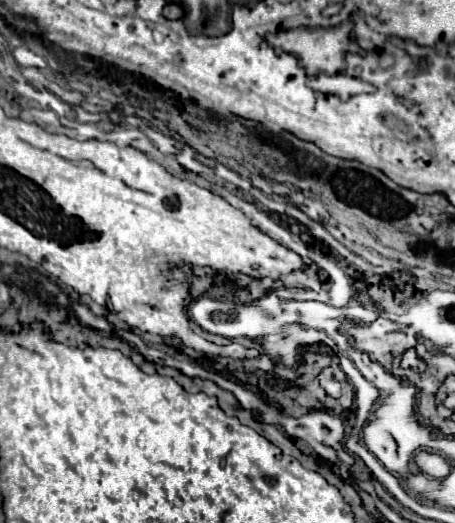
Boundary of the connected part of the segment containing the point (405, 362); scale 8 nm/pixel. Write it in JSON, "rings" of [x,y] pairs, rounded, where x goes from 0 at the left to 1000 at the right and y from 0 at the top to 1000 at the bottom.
{"rings":[[[899,665],[899,669],[890,669],[886,677],[881,677],[881,704],[903,704],[903,707],[912,707],[912,711],[930,711],[930,700],[925,700],[925,688],[916,685],[916,677],[912,677],[912,669],[908,665]]]}

